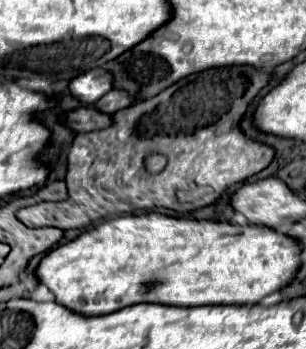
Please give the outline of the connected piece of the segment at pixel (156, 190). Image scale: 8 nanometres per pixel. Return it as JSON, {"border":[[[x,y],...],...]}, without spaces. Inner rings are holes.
{"border":[[[217,67],[207,69],[201,73],[193,73],[169,89],[161,91],[159,95],[129,105],[125,111],[117,111],[111,115],[113,123],[101,131],[89,131],[89,133],[77,133],[71,149],[69,149],[69,165],[67,175],[69,179],[69,201],[61,203],[41,203],[23,207],[17,211],[17,219],[27,227],[57,227],[57,229],[81,229],[97,221],[97,217],[107,215],[107,211],[117,205],[117,201],[129,201],[137,209],[173,209],[177,213],[193,211],[197,207],[211,205],[229,185],[239,183],[261,169],[265,169],[273,159],[273,149],[261,143],[255,143],[247,139],[237,123],[239,117],[245,113],[249,101],[267,85],[269,73],[259,71],[255,67]],[[147,155],[165,155],[167,165],[159,175],[151,175],[145,169],[145,157]],[[177,189],[185,191],[199,191],[199,199],[195,203],[179,203],[177,201]]]}

